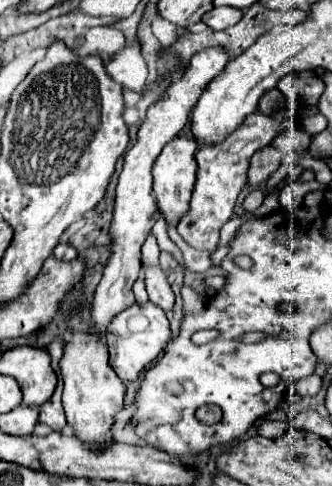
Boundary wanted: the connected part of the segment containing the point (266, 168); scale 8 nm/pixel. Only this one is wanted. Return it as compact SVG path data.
M272 145L254 153L248 171L248 185L260 185L280 167L280 151Z

